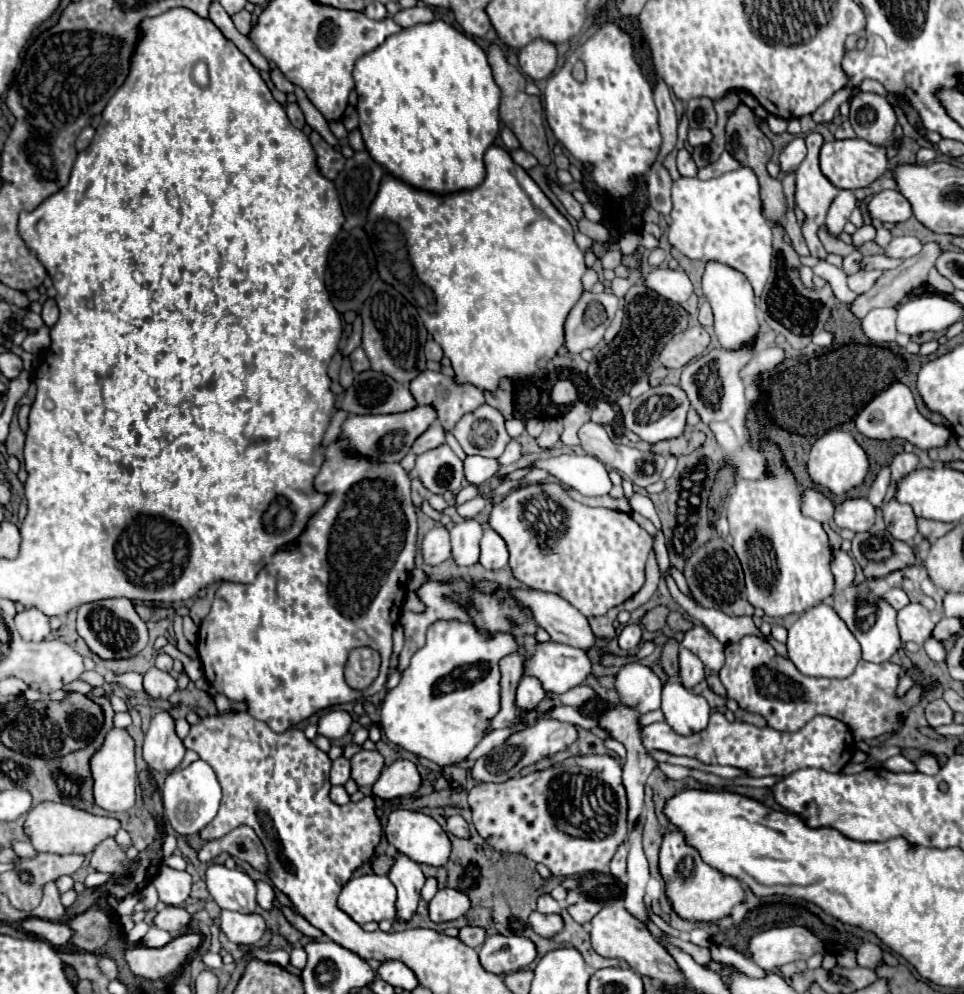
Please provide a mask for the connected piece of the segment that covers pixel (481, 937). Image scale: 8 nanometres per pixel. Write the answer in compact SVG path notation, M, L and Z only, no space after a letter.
M464 926L464 928L460 928L458 938L470 948L480 948L486 940L486 932L482 928L476 928L476 926Z

